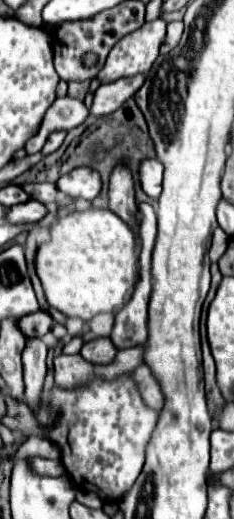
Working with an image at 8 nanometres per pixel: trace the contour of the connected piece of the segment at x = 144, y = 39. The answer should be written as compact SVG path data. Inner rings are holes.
M155 19L155 21L145 23L145 25L139 27L137 31L125 35L125 37L113 47L113 51L109 53L109 57L107 57L107 61L105 61L105 67L103 67L101 73L99 73L101 83L111 83L111 81L117 81L117 79L121 79L121 77L147 73L149 67L151 67L151 65L155 63L155 59L159 57L159 47L163 45L165 33L167 33L167 21L165 21L165 19Z

